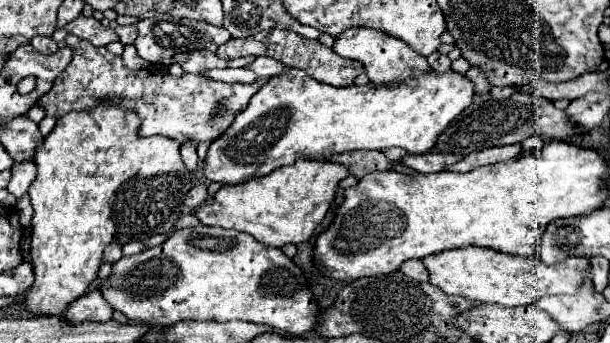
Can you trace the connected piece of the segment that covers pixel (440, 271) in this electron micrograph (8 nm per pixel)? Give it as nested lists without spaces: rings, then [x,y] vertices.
[[[481,247],[451,249],[445,253],[437,253],[433,257],[425,257],[423,263],[429,271],[429,283],[439,287],[441,291],[449,295],[463,295],[473,301],[499,303],[505,307],[529,305],[543,295],[575,293],[585,269],[589,267],[587,259],[567,259],[551,267],[539,263],[535,257],[507,255]]]

